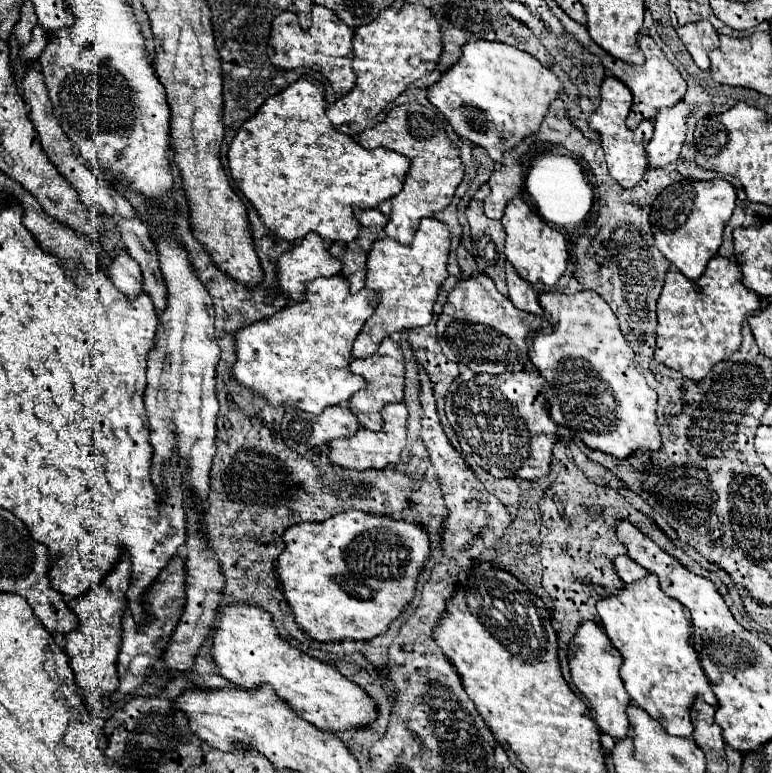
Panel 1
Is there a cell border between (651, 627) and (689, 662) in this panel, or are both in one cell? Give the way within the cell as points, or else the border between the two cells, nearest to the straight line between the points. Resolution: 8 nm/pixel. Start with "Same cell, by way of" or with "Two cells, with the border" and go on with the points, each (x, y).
Same cell, by way of (661, 642), (688, 660)

